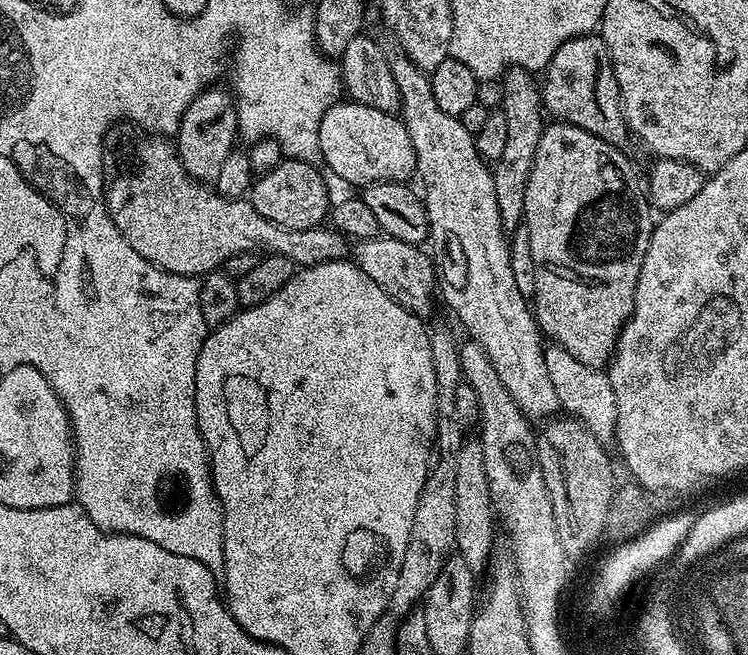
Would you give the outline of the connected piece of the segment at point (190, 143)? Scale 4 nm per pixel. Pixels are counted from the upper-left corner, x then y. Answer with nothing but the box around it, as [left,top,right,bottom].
[174,86,238,185]

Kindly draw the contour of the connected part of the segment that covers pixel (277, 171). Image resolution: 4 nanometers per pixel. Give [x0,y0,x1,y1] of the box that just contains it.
[250,159,330,230]

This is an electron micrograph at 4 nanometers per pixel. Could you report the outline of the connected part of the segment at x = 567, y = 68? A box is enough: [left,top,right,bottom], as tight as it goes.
[542,34,629,146]

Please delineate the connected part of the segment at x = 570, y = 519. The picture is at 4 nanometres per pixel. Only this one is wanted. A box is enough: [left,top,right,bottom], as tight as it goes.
[536,414,618,558]

